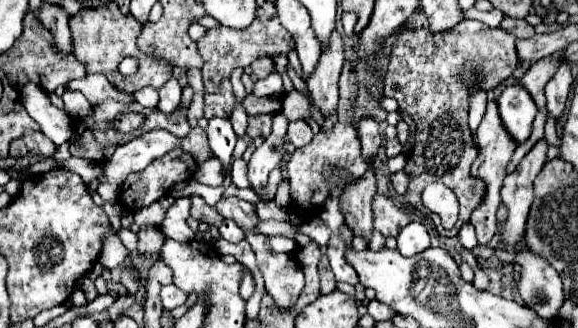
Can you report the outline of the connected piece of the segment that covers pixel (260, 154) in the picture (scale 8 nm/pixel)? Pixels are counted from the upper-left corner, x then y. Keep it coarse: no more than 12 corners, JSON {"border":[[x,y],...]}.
{"border":[[281,144],[255,148],[249,160],[251,190],[263,202],[267,176],[283,160]]}

